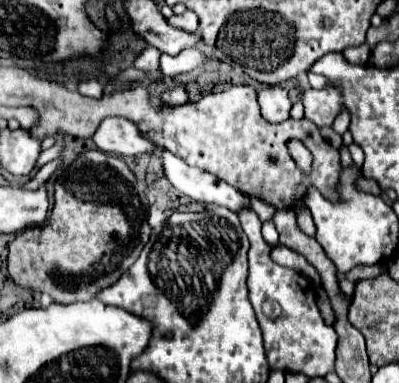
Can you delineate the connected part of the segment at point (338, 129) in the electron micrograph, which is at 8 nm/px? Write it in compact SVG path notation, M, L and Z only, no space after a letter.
M344 108L334 120L332 128L336 133L342 135L344 132L348 130L349 124L350 114L349 111Z

